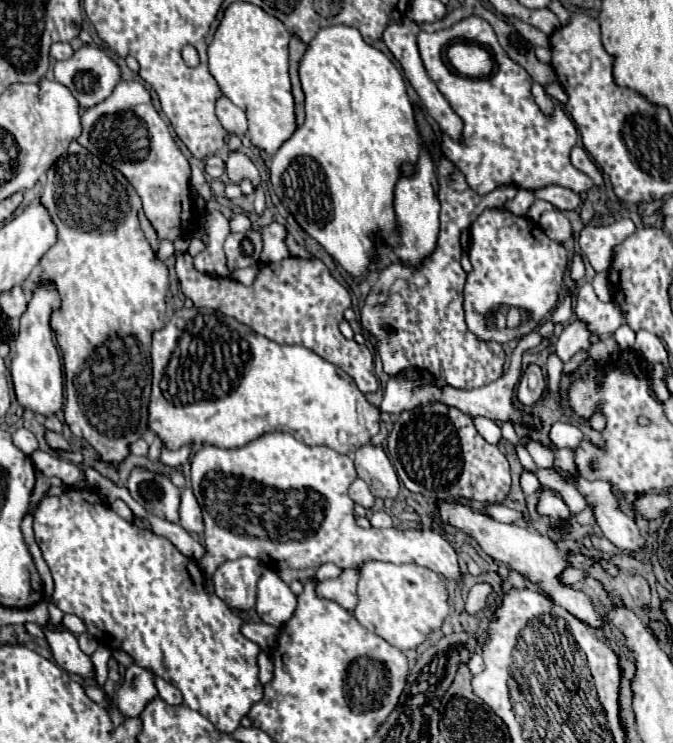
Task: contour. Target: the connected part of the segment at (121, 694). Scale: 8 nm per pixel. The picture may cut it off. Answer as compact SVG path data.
M133 663L117 689L117 707L125 717L137 717L145 709L145 705L155 697L155 675Z

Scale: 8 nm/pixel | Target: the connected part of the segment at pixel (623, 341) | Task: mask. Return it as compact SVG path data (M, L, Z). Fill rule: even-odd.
M624 324L615 331L614 337L621 349L624 350L633 347L636 334L629 326Z

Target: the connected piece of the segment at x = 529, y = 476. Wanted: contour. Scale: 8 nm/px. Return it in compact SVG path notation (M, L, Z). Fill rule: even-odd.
M523 471L523 473L521 473L521 487L523 487L523 493L525 493L525 495L531 495L531 493L539 491L539 489L542 488L542 485L533 473Z

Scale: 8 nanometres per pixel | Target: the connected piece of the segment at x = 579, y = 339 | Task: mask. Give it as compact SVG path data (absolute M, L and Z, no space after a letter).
M575 321L571 325L567 325L563 329L563 333L559 335L557 343L555 343L555 353L559 355L559 359L563 363L567 363L579 349L589 349L589 331L585 327L585 323Z

